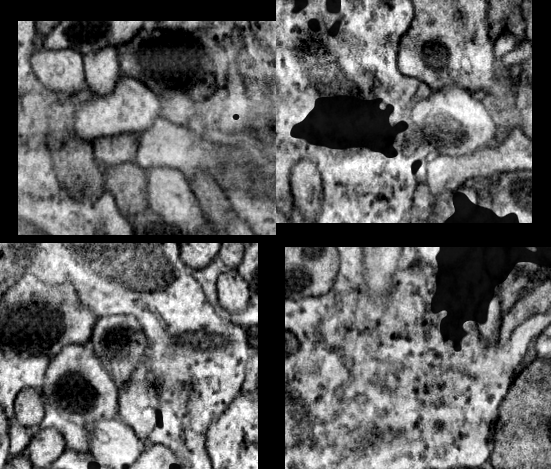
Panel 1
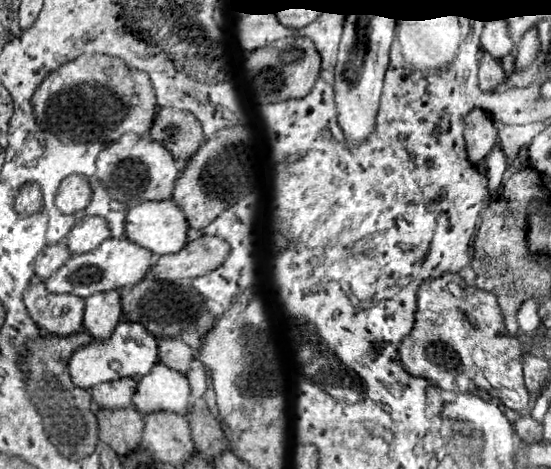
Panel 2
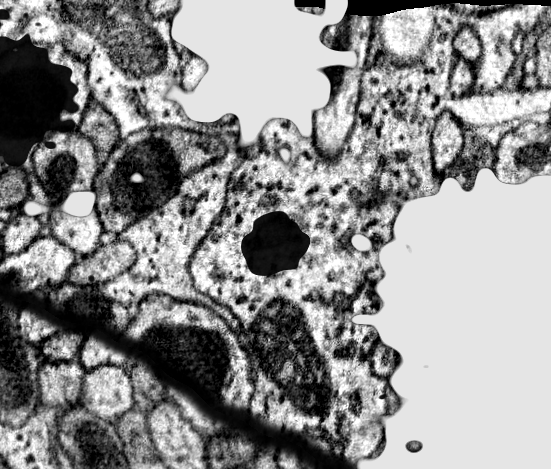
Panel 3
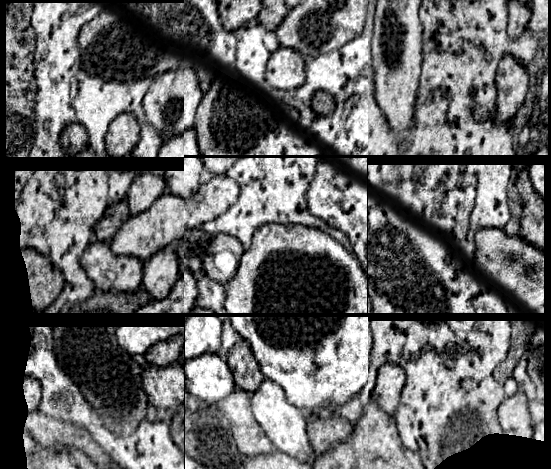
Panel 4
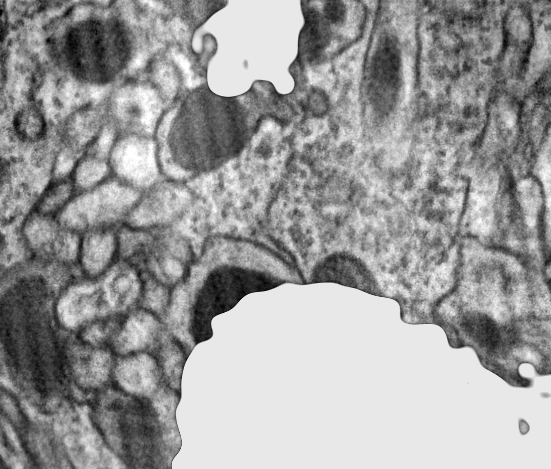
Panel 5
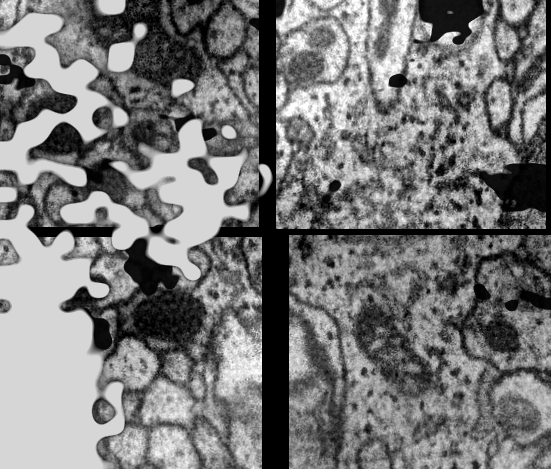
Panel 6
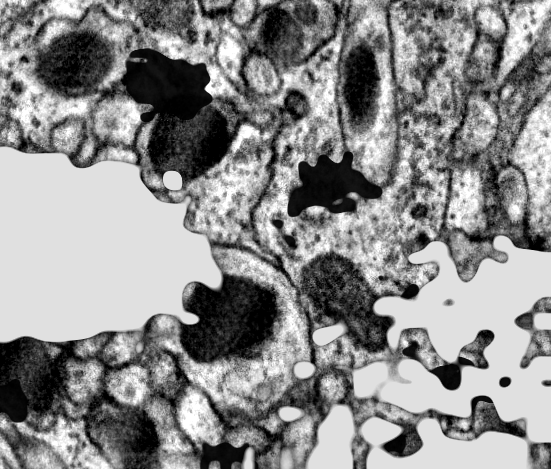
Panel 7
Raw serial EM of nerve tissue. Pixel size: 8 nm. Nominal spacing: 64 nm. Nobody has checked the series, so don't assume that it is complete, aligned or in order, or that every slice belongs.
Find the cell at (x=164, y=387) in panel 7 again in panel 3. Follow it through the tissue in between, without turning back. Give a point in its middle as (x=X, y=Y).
(x=149, y=391)

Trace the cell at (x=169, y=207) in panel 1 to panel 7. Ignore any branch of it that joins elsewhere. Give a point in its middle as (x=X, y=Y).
(x=129, y=386)

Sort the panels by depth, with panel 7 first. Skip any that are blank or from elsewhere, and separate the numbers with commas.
7, 5, 4, 3, 2, 6, 1

